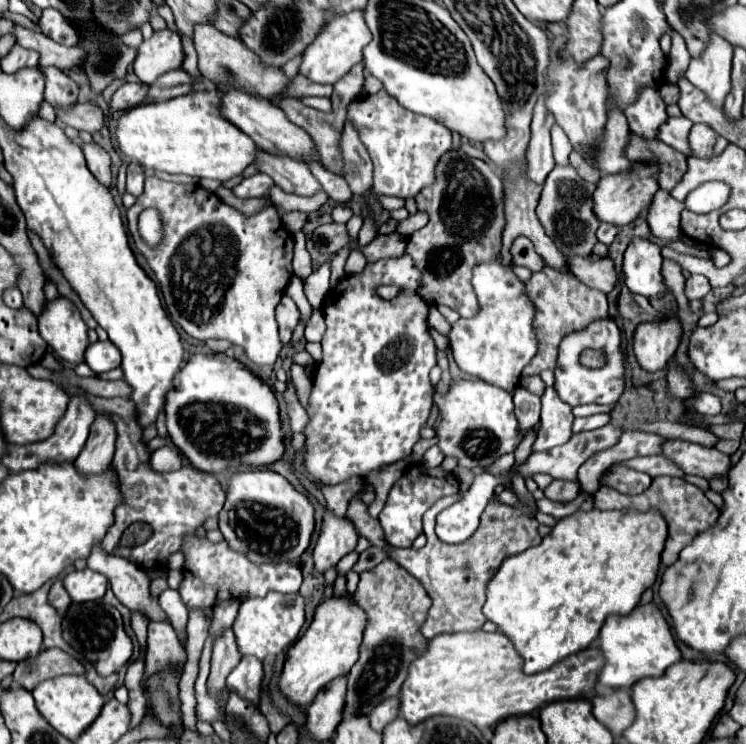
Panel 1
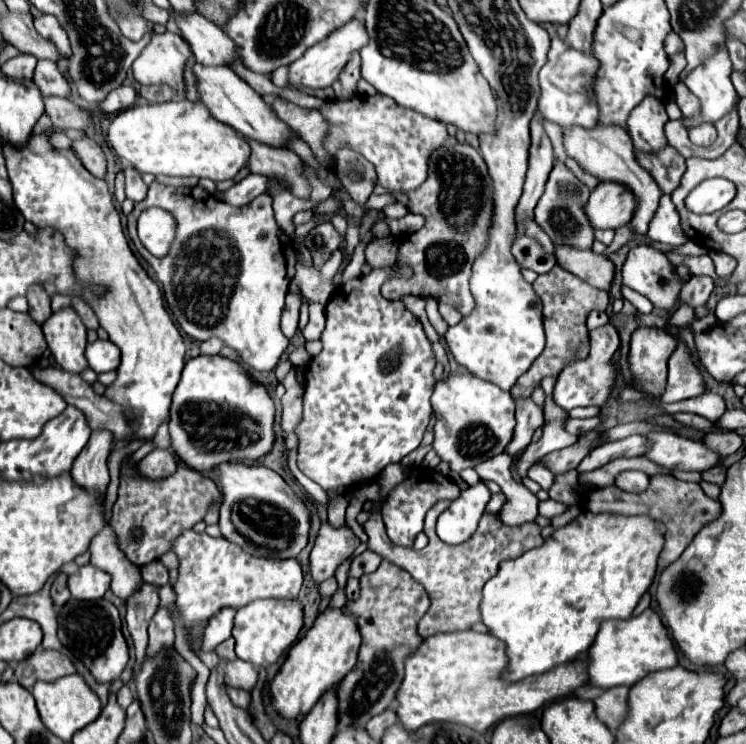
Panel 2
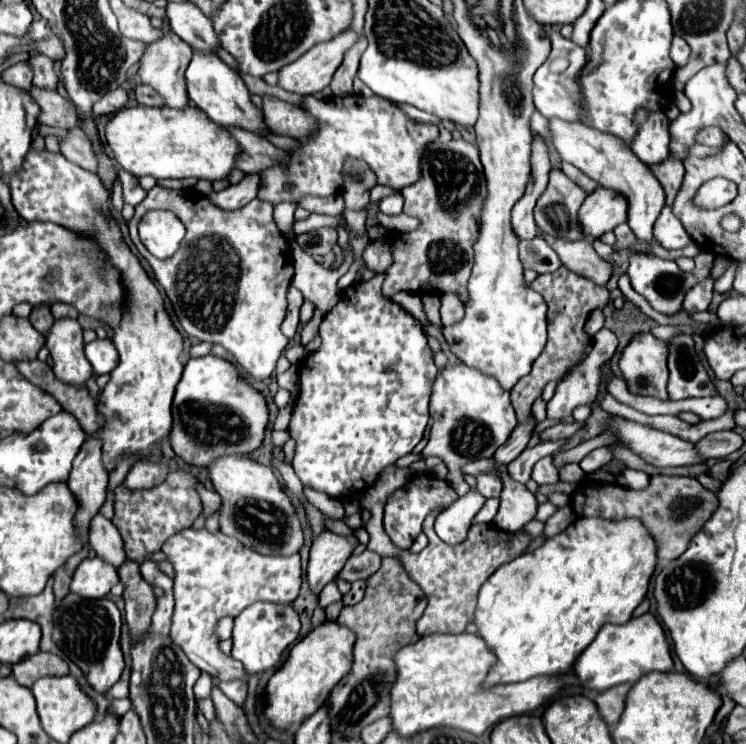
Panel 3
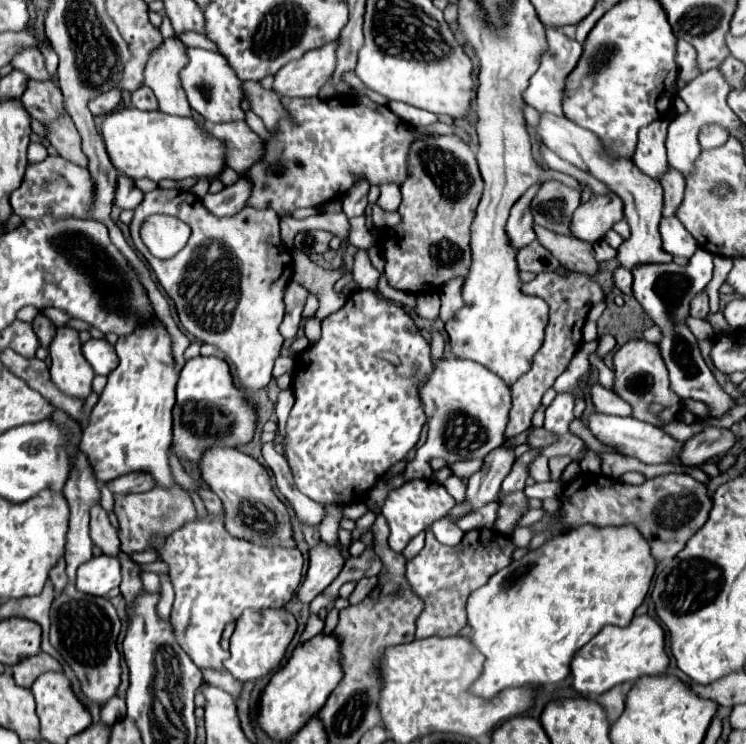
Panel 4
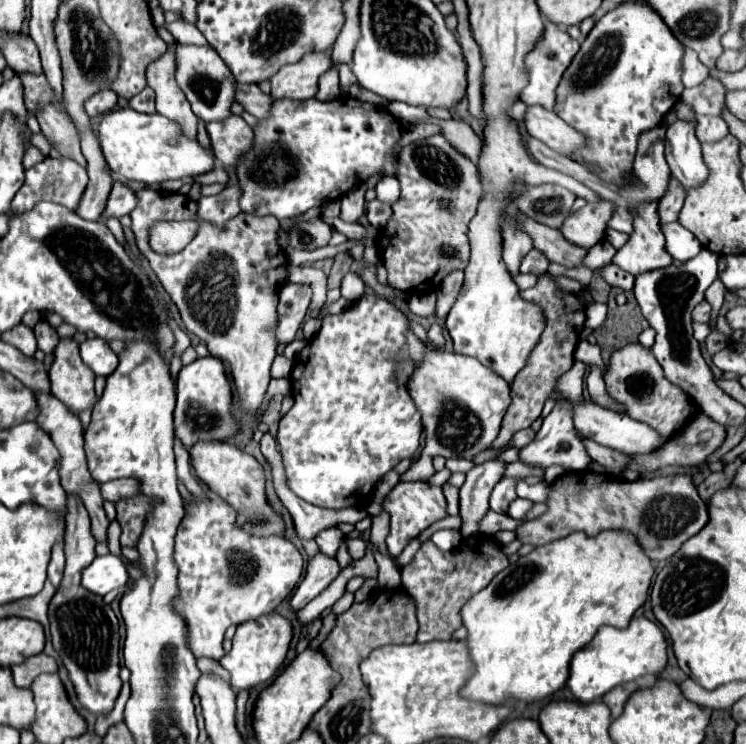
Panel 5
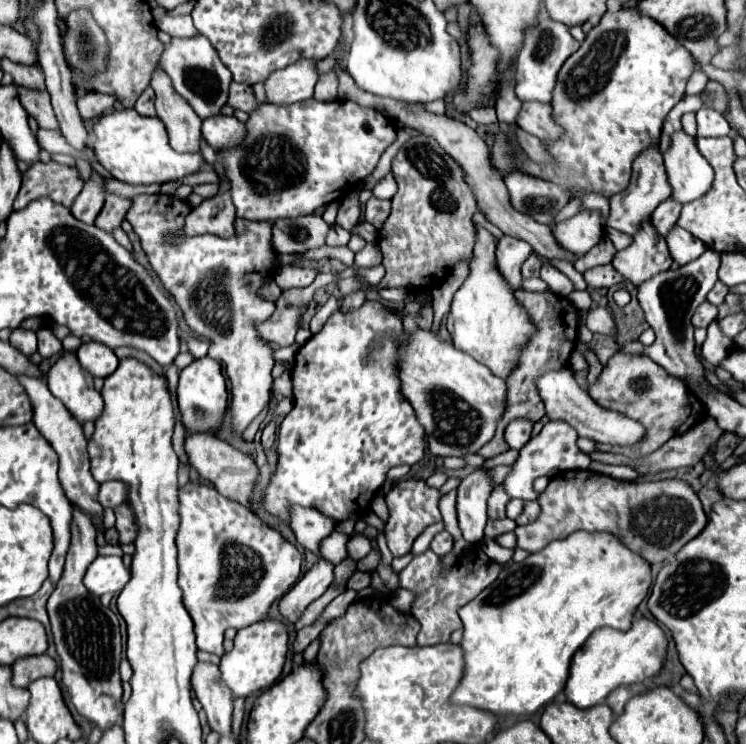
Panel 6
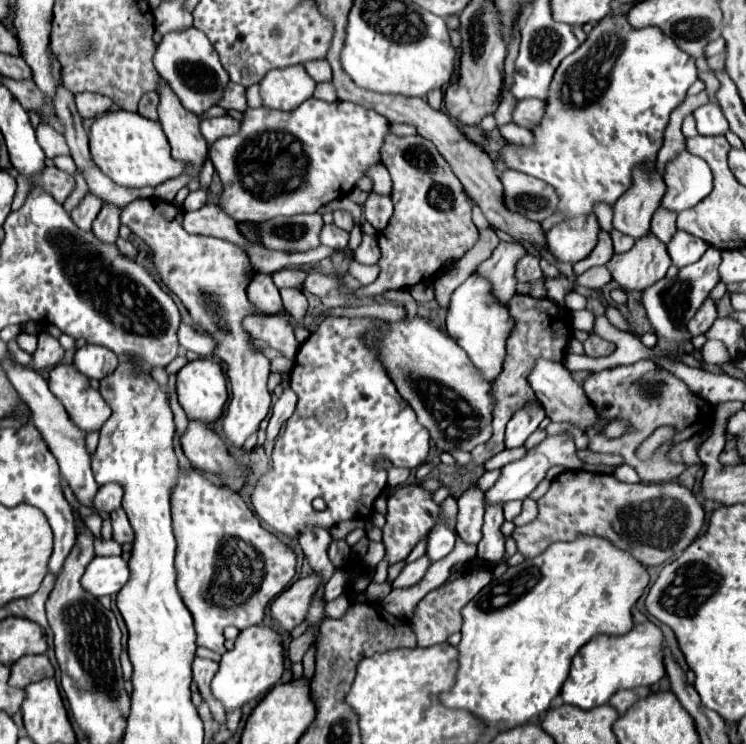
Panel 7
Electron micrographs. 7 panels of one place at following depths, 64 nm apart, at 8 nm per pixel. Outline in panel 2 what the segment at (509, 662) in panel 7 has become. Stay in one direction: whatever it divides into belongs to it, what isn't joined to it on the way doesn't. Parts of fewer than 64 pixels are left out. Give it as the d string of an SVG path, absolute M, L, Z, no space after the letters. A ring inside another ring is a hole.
M582 512L576 520L572 520L568 526L556 530L548 540L544 540L542 546L528 550L526 554L522 554L520 558L514 560L506 560L500 564L498 574L494 578L490 578L484 584L482 590L482 602L480 602L480 614L482 614L482 622L488 628L488 632L492 636L496 636L498 640L502 640L506 644L506 656L508 656L508 666L502 672L502 678L508 682L518 682L522 678L528 678L532 674L544 674L548 670L552 670L558 664L566 664L578 658L578 654L588 652L588 648L592 646L596 632L600 628L602 620L626 620L632 616L632 610L636 608L638 600L642 598L642 594L650 588L654 574L656 574L656 564L658 564L658 554L662 550L664 538L662 538L662 524L656 524L654 520L648 520L648 516L604 516L604 514L590 514L590 512Z

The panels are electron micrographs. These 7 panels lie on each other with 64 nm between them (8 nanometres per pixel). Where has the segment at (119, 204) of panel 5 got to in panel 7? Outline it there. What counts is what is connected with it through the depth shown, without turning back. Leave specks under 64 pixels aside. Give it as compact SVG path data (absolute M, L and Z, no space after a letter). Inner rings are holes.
M102 208L92 224L94 236L104 244L116 244L120 228L120 208Z

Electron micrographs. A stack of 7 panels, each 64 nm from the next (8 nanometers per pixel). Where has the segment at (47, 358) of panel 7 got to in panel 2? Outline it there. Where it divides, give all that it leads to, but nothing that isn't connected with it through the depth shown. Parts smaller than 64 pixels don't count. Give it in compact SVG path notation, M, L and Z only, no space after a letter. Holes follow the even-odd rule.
M36 288L36 292L32 292L32 296L28 296L28 304L30 304L28 314L32 316L32 320L36 320L36 324L42 326L52 316L50 298L44 296L44 292L40 292L40 288Z

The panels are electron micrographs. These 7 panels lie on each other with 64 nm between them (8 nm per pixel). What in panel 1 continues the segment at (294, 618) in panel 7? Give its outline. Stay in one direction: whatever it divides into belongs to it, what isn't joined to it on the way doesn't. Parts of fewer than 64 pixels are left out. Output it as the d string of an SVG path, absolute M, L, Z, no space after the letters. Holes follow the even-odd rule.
M326 510L324 522L320 528L320 536L312 552L314 568L324 574L326 570L334 568L340 562L340 558L352 552L356 544L358 544L358 532L354 524L348 522L346 518L334 518Z

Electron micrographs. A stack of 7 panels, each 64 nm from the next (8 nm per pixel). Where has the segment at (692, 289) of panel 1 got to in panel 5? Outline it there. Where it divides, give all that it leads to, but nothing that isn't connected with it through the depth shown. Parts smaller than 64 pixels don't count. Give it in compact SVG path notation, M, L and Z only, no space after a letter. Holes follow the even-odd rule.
M704 300L704 302L700 302L700 304L694 308L694 312L692 312L692 320L694 320L694 322L708 324L708 320L710 320L710 312L712 312L712 308L710 308L710 304Z

